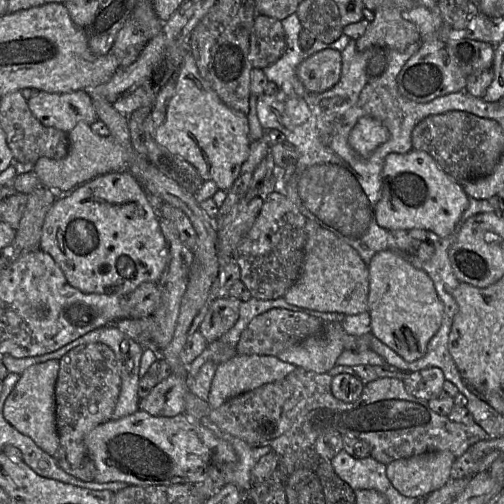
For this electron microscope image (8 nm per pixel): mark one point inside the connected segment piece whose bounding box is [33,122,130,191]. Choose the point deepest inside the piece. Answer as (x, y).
(89, 155)

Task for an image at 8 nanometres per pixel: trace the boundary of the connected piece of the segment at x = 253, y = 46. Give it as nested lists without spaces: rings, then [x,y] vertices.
[[[257,14],[250,33],[248,60],[253,69],[264,69],[277,62],[287,48],[281,21]]]

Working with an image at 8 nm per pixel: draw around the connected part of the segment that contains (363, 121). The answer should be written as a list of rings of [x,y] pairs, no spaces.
[[[372,117],[360,118],[351,130],[348,142],[362,158],[369,158],[373,152],[390,138],[388,129]]]

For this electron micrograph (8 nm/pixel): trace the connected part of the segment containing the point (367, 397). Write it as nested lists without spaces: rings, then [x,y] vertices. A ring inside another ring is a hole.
[[[297,367],[293,372],[289,373],[285,378],[283,378],[280,381],[268,383],[254,390],[240,394],[236,397],[229,399],[219,408],[211,409],[208,418],[211,420],[211,422],[217,425],[221,431],[244,441],[245,443],[247,443],[249,446],[252,447],[270,447],[272,451],[274,451],[278,456],[283,456],[288,453],[313,447],[318,437],[321,436],[325,431],[335,430],[339,432],[341,435],[355,437],[366,442],[370,447],[370,456],[375,460],[377,460],[378,462],[386,465],[398,459],[409,458],[424,453],[445,451],[445,450],[450,451],[456,458],[458,458],[461,455],[463,455],[468,450],[468,448],[474,443],[480,440],[488,439],[488,435],[485,432],[485,430],[477,423],[474,423],[472,425],[465,425],[461,423],[452,422],[449,420],[447,416],[442,416],[434,412],[430,408],[428,401],[421,400],[410,395],[406,391],[403,381],[399,379],[387,377],[387,378],[378,378],[374,381],[371,381],[364,386],[360,398],[351,403],[345,403],[343,401],[336,399],[333,396],[331,392],[332,379],[333,377],[331,377],[328,373],[315,373]]]

